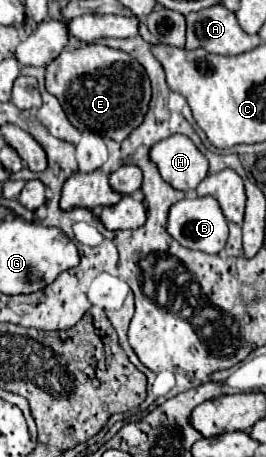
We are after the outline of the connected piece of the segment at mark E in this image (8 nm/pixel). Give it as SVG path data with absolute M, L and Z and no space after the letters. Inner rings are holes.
M83 45L73 51L61 51L47 67L45 87L59 99L73 127L113 141L123 141L143 121L151 99L149 77L141 63L105 45Z

